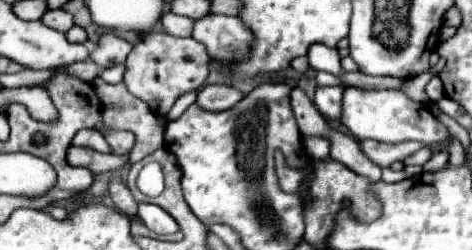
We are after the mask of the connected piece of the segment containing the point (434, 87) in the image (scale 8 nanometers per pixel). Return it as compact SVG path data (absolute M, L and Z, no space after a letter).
M434 75L432 79L430 79L430 83L426 85L426 93L428 93L428 97L430 97L430 101L438 101L438 99L442 99L444 97L444 91L442 91L442 81L438 79L438 75Z

